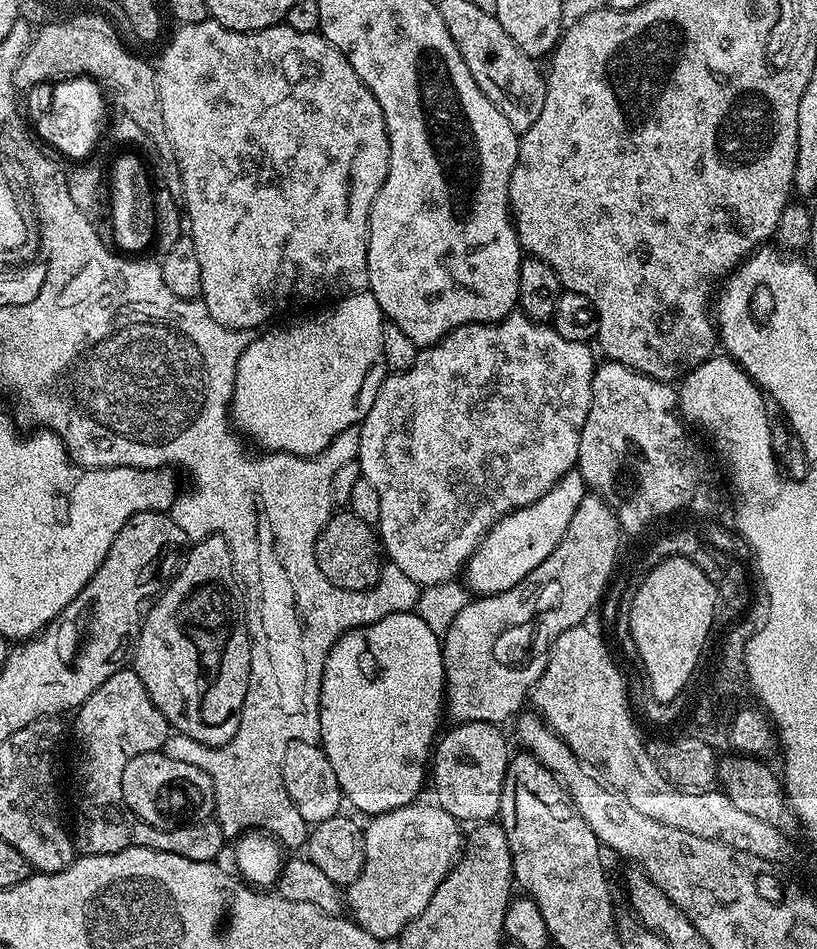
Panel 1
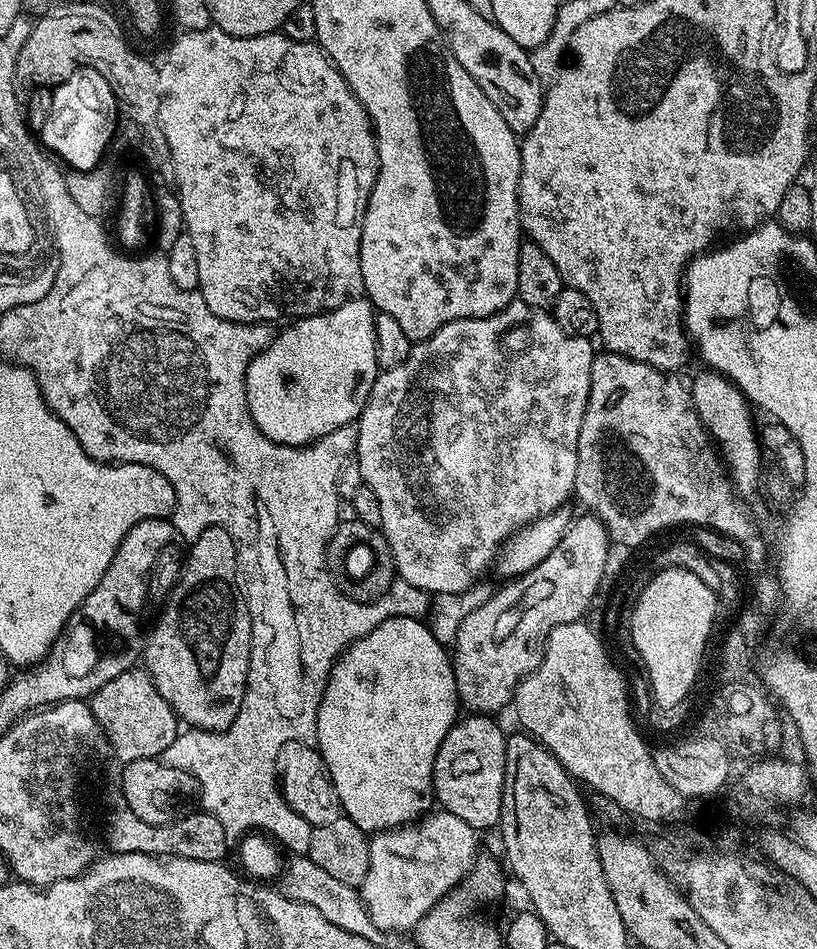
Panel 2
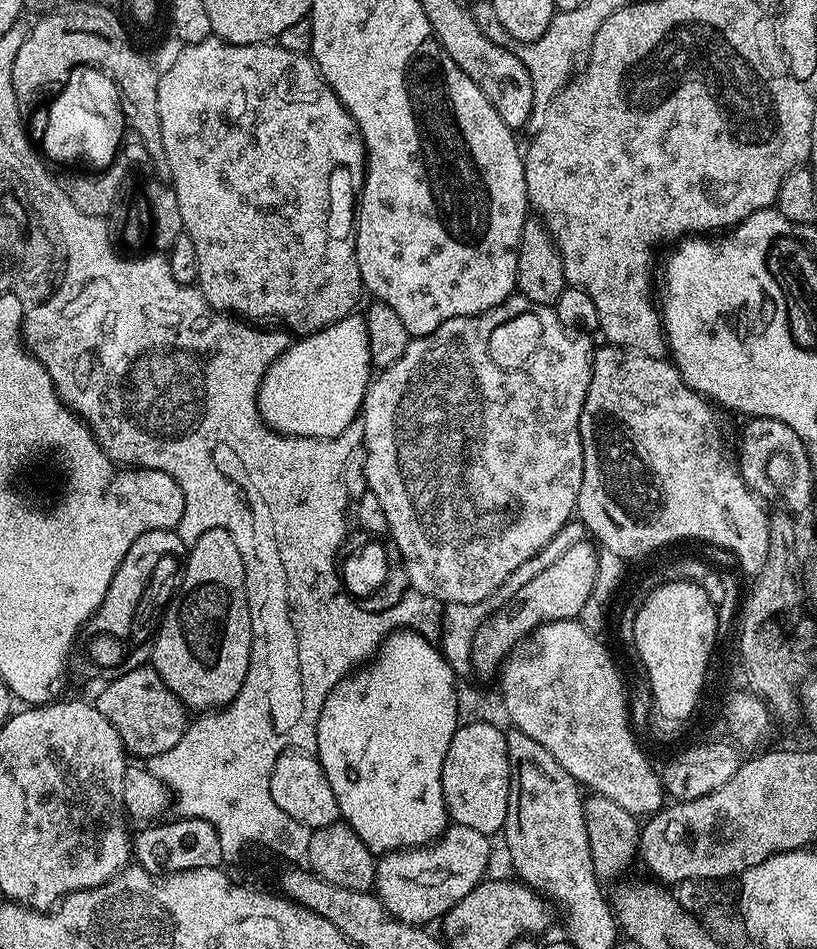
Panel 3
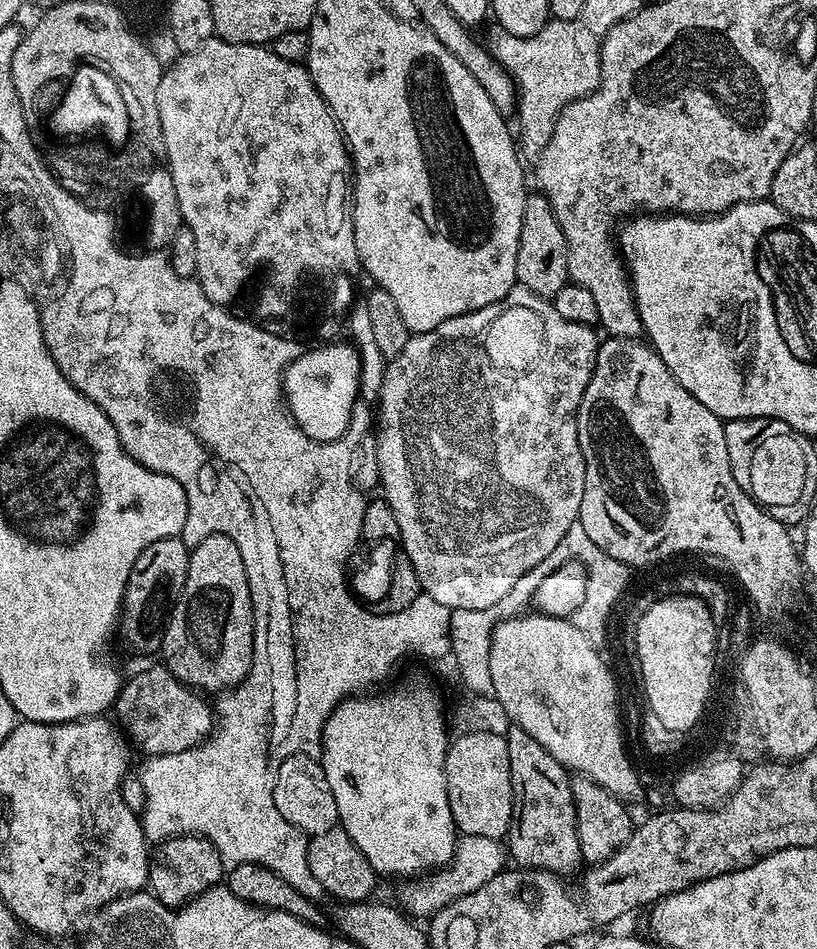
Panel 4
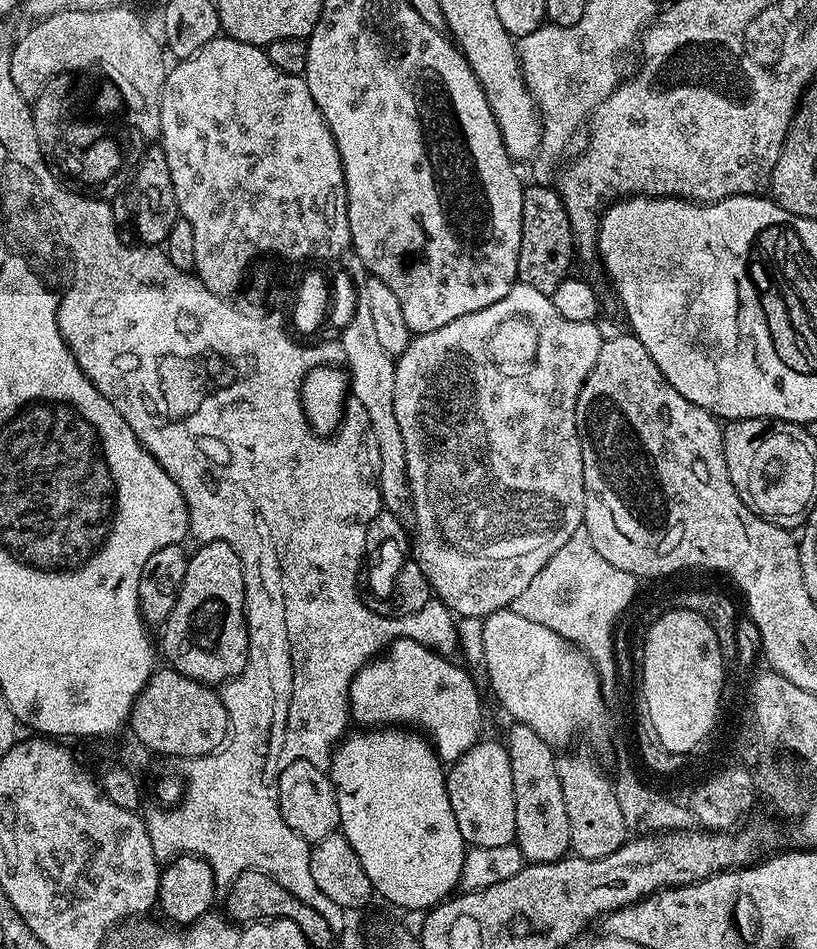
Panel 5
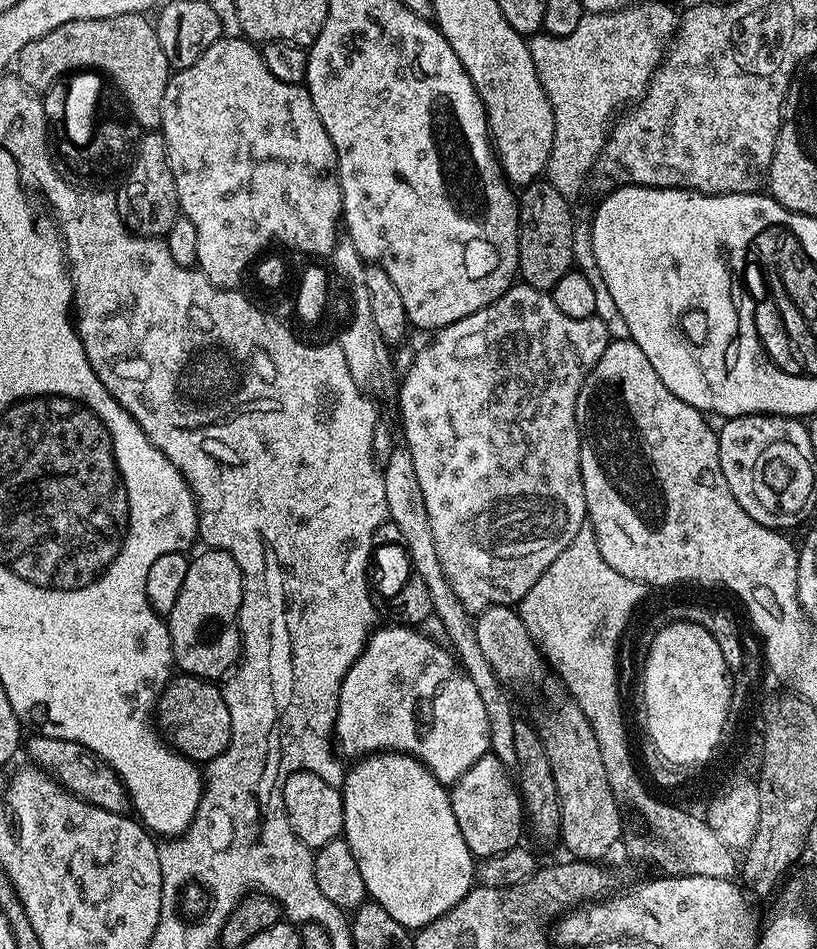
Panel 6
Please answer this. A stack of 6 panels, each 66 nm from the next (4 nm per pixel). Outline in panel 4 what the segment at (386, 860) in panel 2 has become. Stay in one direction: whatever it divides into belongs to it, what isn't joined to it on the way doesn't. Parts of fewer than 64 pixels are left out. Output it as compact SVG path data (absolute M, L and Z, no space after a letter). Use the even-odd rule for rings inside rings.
M461 835L456 841L456 853L452 856L452 863L419 882L405 883L408 885L400 892L401 902L399 901L399 903L409 917L431 918L449 904L453 904L458 898L462 898L466 894L474 894L474 890L478 890L478 886L486 886L486 882L490 882L490 878L505 871L507 864L504 863L509 863L509 860L505 845L501 841L494 838Z

